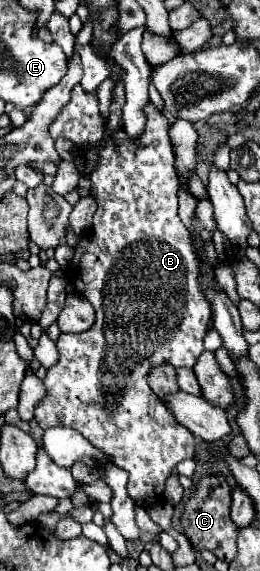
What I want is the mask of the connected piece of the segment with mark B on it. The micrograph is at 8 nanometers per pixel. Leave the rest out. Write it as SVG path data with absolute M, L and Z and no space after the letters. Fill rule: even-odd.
M148 104L146 106L146 116L148 116L148 122L146 122L146 132L142 136L142 140L136 140L136 142L130 142L122 132L114 132L110 142L98 150L98 168L90 174L90 180L92 180L92 196L98 200L98 212L94 214L94 226L92 230L82 238L80 246L74 250L74 258L66 270L66 278L68 282L74 286L74 290L78 294L84 294L96 308L96 322L90 330L82 332L82 334L60 334L58 338L58 352L60 352L60 360L58 364L50 366L46 370L46 378L44 378L44 386L46 386L46 396L36 404L36 422L40 424L42 430L48 430L48 428L54 428L54 426L68 426L68 428L74 428L76 432L80 432L86 440L90 440L92 446L96 446L98 450L102 450L108 458L110 458L110 464L126 470L130 474L128 478L128 496L142 508L150 508L158 502L164 500L164 484L166 484L166 478L170 476L170 470L180 462L180 460L186 460L186 458L192 458L194 456L194 436L190 432L186 432L186 428L182 428L180 424L174 424L174 418L170 416L170 412L166 412L162 400L158 400L158 396L154 396L154 392L150 390L148 386L148 380L146 380L146 372L150 372L150 364L172 364L174 368L180 368L180 366L194 366L198 356L202 354L204 350L204 336L208 332L208 322L210 322L210 302L204 298L202 294L202 288L198 284L198 278L200 278L200 272L202 272L202 262L192 246L192 238L190 238L190 232L188 228L182 224L180 216L178 216L178 176L176 176L176 170L174 170L174 150L172 150L172 144L170 144L170 136L168 136L168 128L170 128L170 122L166 116L162 116L154 104ZM114 136L118 136L118 142L120 142L120 148L114 148L112 140Z

